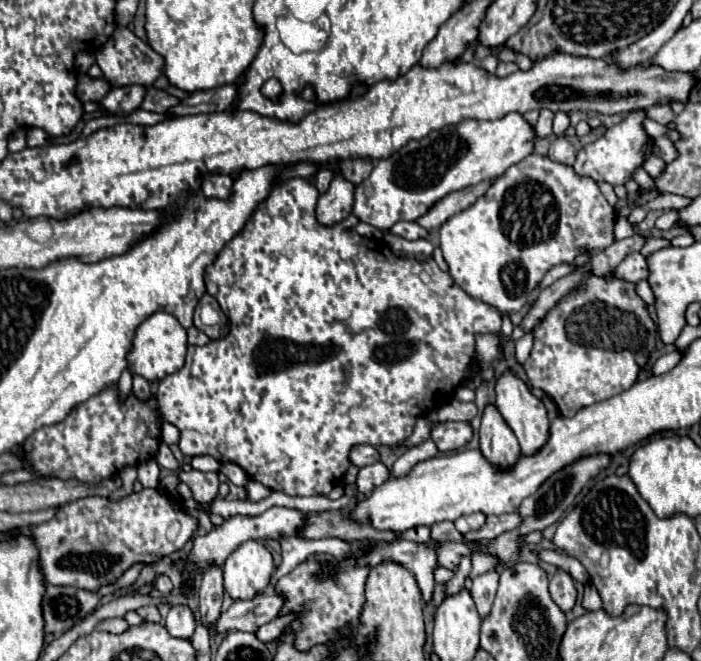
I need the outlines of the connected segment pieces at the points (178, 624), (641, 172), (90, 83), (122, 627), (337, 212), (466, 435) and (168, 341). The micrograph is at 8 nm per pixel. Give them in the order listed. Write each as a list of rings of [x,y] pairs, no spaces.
[[[172,606],[166,616],[166,628],[174,638],[190,640],[196,628],[194,616],[186,606]]]
[[[636,168],[636,172],[634,172],[634,180],[636,180],[646,192],[654,190],[654,182],[652,182],[652,178],[648,176],[648,172],[646,172],[644,168]]]
[[[82,74],[78,78],[76,94],[78,94],[80,102],[100,102],[108,94],[108,90],[110,90],[110,84],[104,78],[92,80],[86,74]]]
[[[108,618],[108,620],[102,620],[96,628],[106,630],[110,634],[122,634],[122,632],[126,632],[130,628],[130,624],[124,618]]]
[[[336,174],[328,192],[318,198],[316,220],[322,226],[332,226],[348,218],[348,214],[352,212],[352,204],[354,204],[352,194],[354,194],[354,186]]]
[[[468,422],[438,424],[432,430],[432,438],[434,438],[440,452],[460,450],[472,438],[472,428],[470,428]]]
[[[164,310],[154,312],[136,330],[136,336],[132,340],[130,354],[128,354],[128,364],[130,364],[128,368],[132,374],[138,374],[138,376],[146,378],[148,382],[162,380],[164,376],[170,376],[184,366],[186,346],[188,346],[186,344],[186,330],[180,326],[180,322]]]

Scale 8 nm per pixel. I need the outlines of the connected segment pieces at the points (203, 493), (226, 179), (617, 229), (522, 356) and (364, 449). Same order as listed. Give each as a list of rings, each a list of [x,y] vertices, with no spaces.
[[[190,470],[190,472],[178,472],[178,478],[190,486],[198,502],[210,502],[218,494],[218,474],[216,472]]]
[[[204,176],[202,180],[202,192],[206,198],[218,198],[226,200],[232,196],[232,184],[234,180],[230,176]]]
[[[618,218],[616,223],[617,224],[615,224],[614,227],[615,241],[630,237],[632,235],[632,231],[633,235],[635,234],[635,227],[633,228],[633,226],[629,223],[627,218]]]
[[[524,334],[518,342],[516,342],[516,360],[522,364],[532,350],[532,334]]]
[[[356,446],[350,452],[350,462],[356,464],[358,468],[368,466],[368,464],[374,464],[378,460],[380,460],[380,452],[374,446]]]

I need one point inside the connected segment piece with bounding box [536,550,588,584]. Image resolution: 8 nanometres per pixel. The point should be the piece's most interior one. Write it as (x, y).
(563, 561)

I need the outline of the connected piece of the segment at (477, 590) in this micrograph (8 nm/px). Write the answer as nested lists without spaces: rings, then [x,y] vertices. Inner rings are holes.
[[[496,570],[488,572],[488,574],[482,574],[482,576],[472,580],[470,594],[476,602],[476,610],[482,616],[482,620],[492,610],[492,600],[496,596],[496,588],[498,588],[498,572]]]

